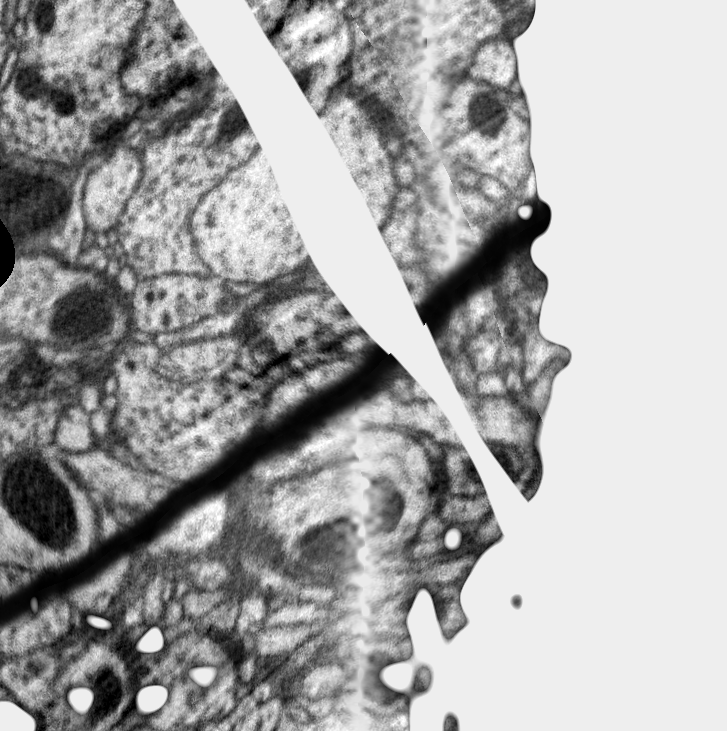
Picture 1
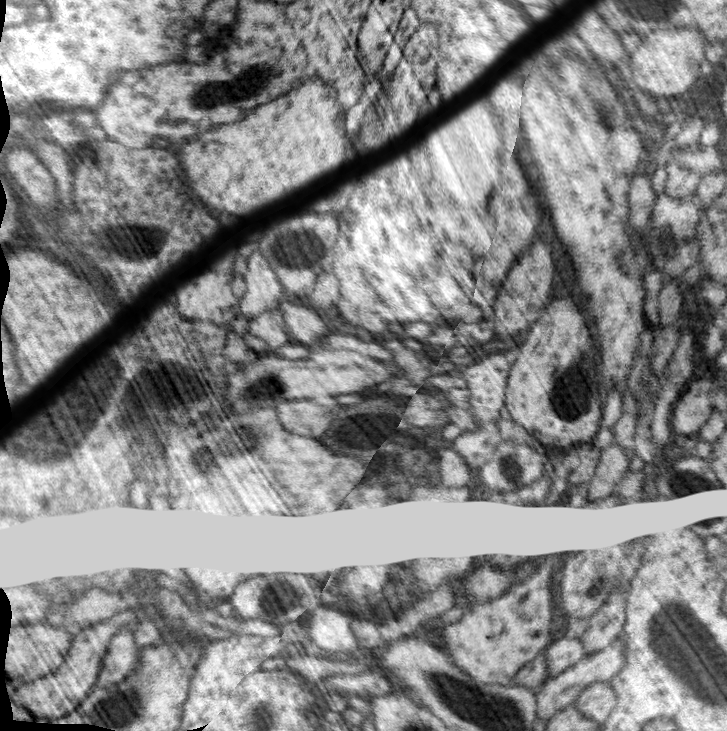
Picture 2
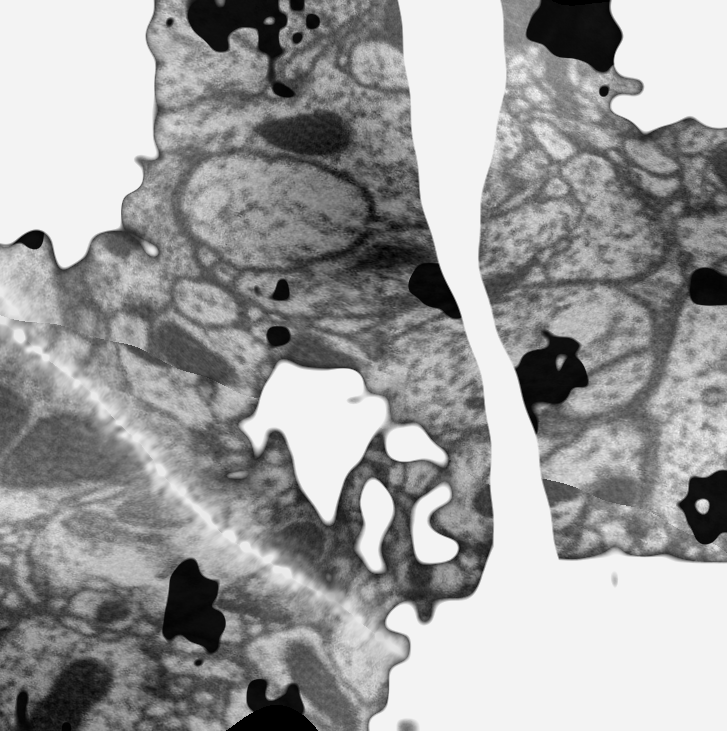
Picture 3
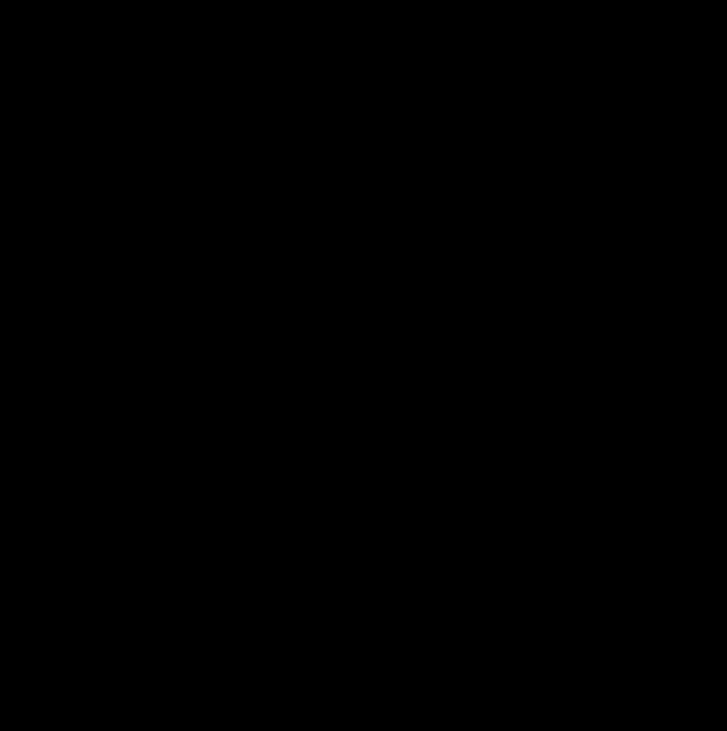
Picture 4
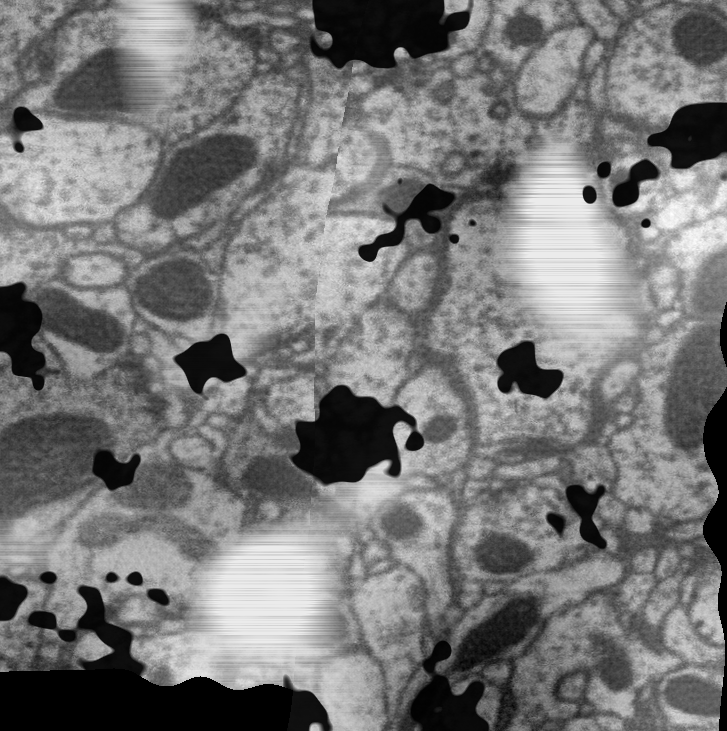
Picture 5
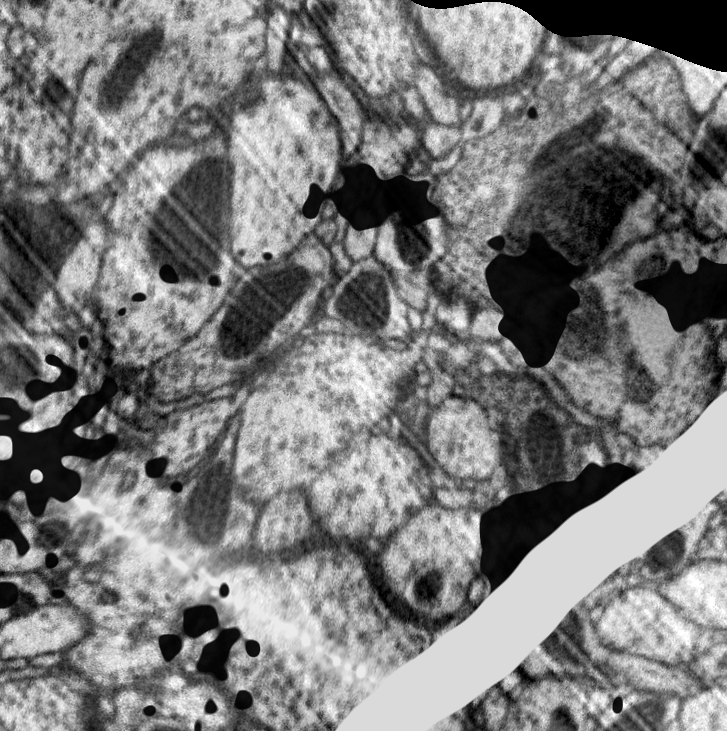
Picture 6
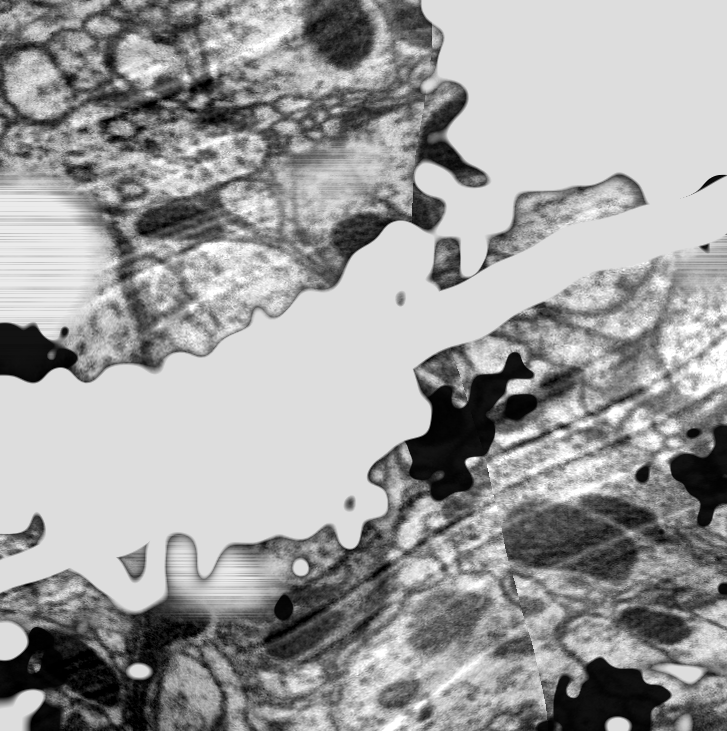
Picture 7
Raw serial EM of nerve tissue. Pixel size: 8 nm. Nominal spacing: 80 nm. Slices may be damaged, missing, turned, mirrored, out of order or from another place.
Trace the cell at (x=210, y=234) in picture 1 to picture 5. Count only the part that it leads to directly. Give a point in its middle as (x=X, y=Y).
(x=80, y=171)

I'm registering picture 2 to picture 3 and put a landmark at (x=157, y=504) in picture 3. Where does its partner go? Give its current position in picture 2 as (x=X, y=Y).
(x=243, y=432)

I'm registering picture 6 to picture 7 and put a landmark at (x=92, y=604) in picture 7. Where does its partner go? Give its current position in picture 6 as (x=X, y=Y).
(x=551, y=722)

